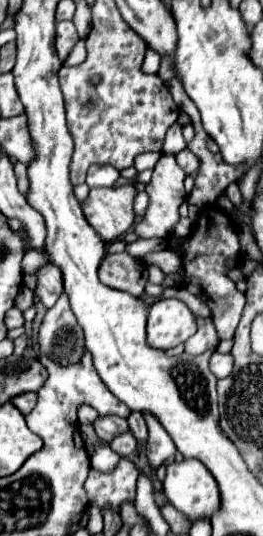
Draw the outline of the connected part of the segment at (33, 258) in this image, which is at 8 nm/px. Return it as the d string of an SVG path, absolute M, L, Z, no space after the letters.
M27 249L27 253L25 253L25 257L23 257L23 261L21 261L21 269L23 269L23 273L29 273L29 275L33 275L41 265L47 265L49 263L49 257L47 257L47 253L37 253L37 251L31 251L31 249Z

